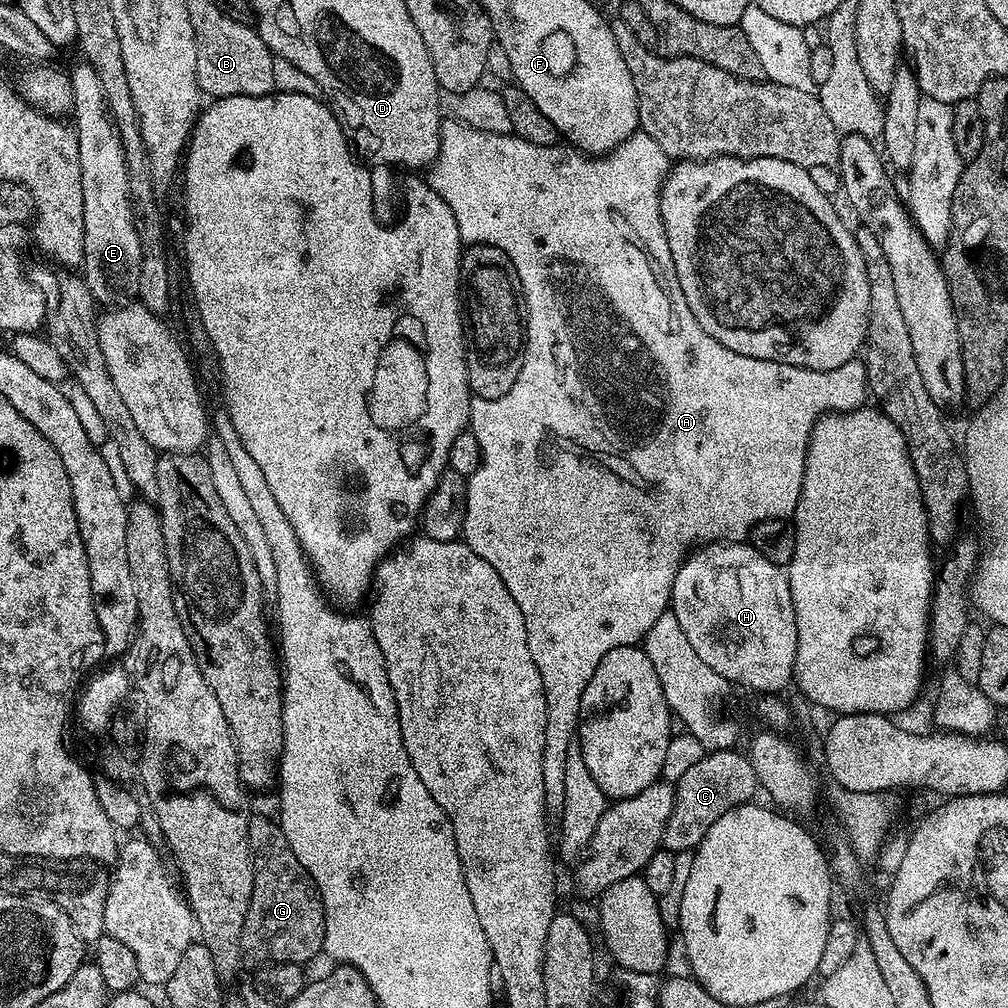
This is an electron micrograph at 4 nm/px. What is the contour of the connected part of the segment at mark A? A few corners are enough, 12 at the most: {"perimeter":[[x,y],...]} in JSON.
{"perimeter":[[440,125],[524,293],[462,539],[542,674],[549,813],[598,662],[693,546],[795,517],[868,372],[698,326],[670,159]]}

